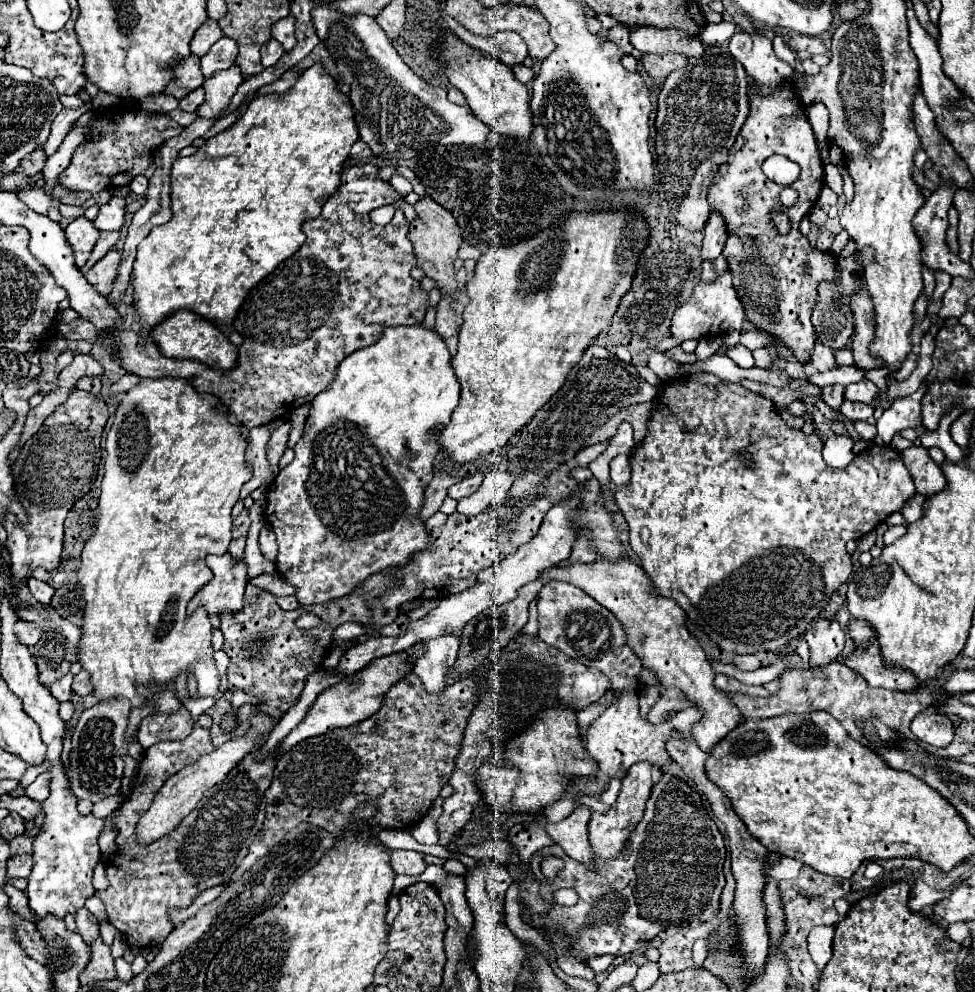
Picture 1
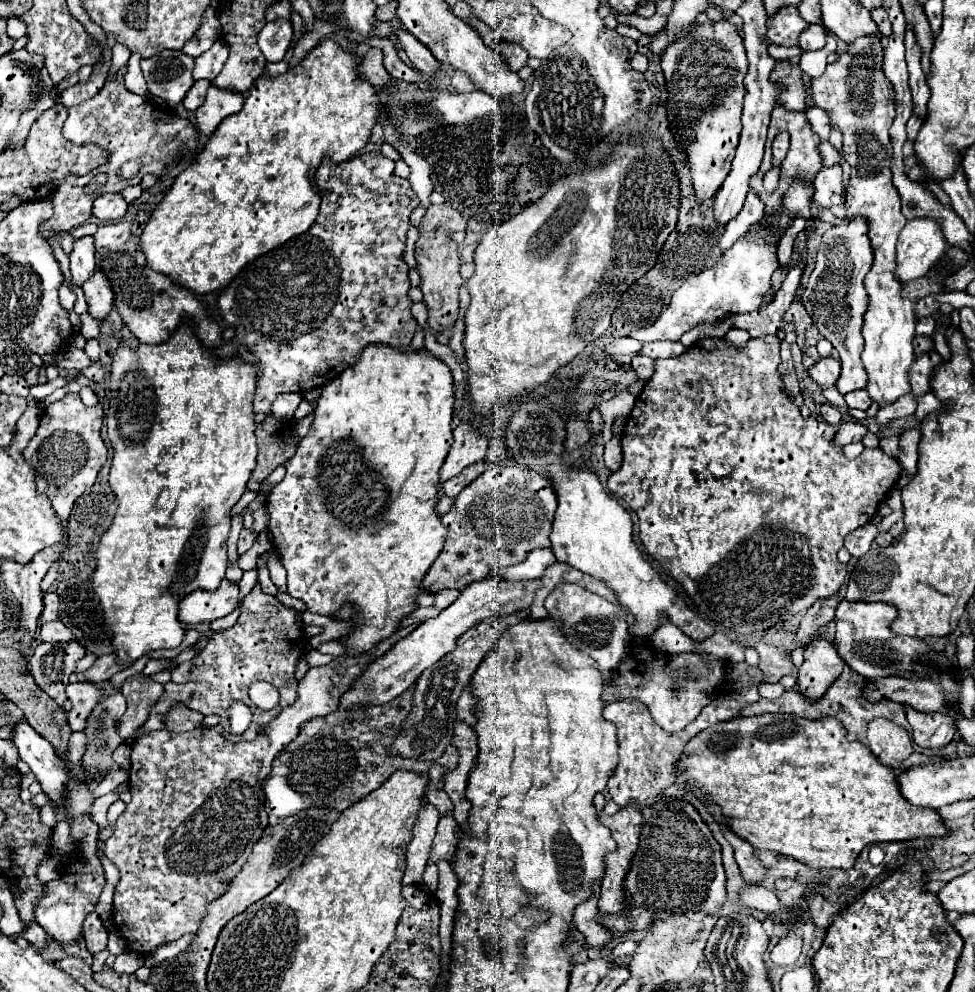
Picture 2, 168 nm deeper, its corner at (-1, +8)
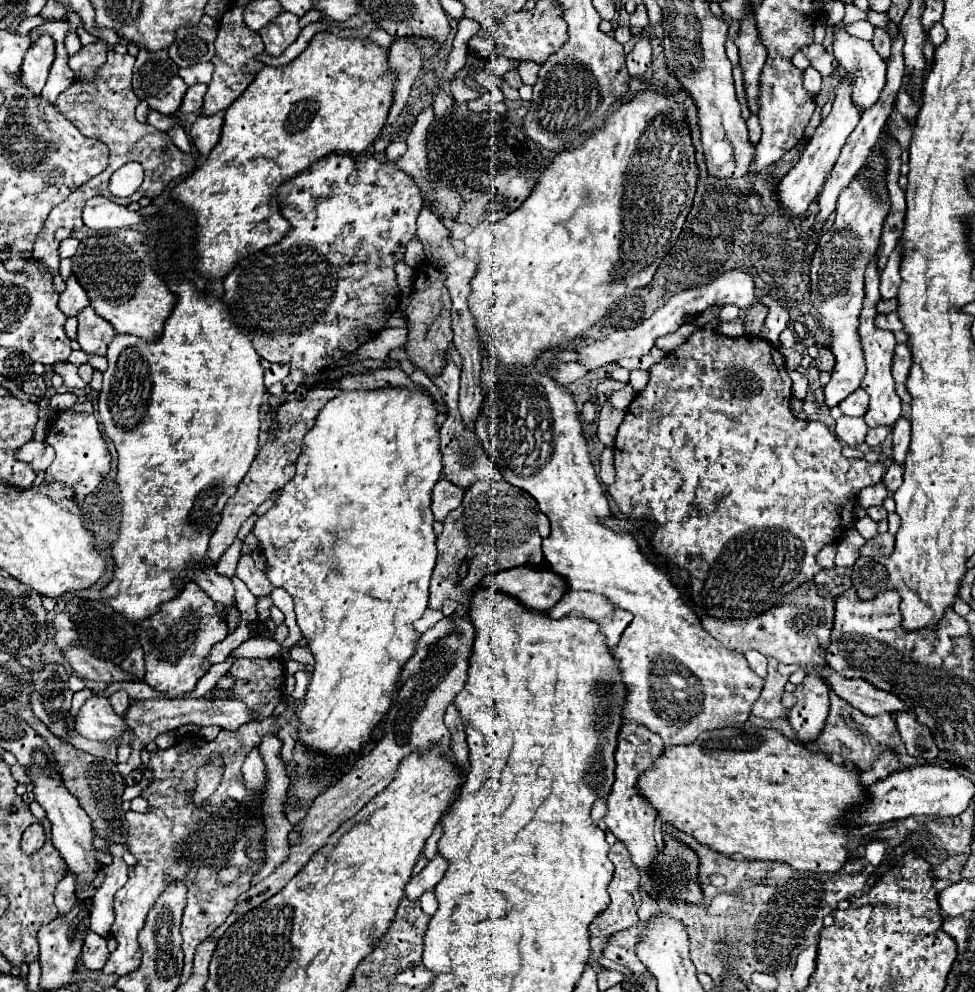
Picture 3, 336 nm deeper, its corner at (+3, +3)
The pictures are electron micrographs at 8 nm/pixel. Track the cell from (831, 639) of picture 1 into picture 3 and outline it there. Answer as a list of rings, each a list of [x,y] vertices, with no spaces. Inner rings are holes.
[[[811,673],[795,691],[797,705],[791,707],[787,719],[801,743],[815,743],[829,715],[829,689],[821,677]]]

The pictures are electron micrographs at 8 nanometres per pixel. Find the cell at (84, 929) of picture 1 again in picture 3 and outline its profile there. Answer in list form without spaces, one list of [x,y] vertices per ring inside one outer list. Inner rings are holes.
[[[89,931],[83,943],[83,953],[81,961],[87,969],[97,969],[101,971],[109,959],[109,949],[107,949],[107,939]]]

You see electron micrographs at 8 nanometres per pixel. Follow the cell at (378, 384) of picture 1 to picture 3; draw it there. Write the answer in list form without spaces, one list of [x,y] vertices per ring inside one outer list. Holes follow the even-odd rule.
[[[377,389],[377,391],[345,391],[333,401],[329,401],[319,417],[317,425],[303,437],[303,449],[301,457],[297,459],[297,473],[295,477],[281,489],[281,497],[275,501],[275,505],[259,517],[253,533],[259,541],[261,553],[267,559],[265,575],[275,585],[285,589],[293,603],[297,613],[297,625],[303,631],[303,637],[307,639],[307,647],[311,649],[315,657],[313,665],[313,679],[309,683],[309,689],[303,699],[303,707],[299,711],[299,729],[297,729],[297,741],[305,745],[307,749],[313,749],[317,753],[343,759],[353,757],[361,753],[361,747],[373,739],[373,729],[383,721],[383,717],[389,711],[389,705],[397,693],[399,677],[405,667],[405,663],[415,653],[415,645],[419,641],[419,633],[413,629],[413,621],[421,619],[423,611],[429,605],[429,577],[435,567],[437,559],[437,545],[435,545],[435,533],[433,533],[433,513],[429,509],[431,505],[431,491],[433,485],[439,481],[441,475],[441,451],[439,451],[439,429],[435,425],[437,411],[433,407],[431,397],[423,395],[421,391],[409,391],[409,389]]]

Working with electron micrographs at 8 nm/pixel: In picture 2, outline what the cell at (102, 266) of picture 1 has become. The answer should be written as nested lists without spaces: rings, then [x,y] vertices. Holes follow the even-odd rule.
[[[95,268],[95,274],[83,284],[85,300],[89,304],[89,312],[97,320],[105,320],[113,304],[113,284],[101,268]]]

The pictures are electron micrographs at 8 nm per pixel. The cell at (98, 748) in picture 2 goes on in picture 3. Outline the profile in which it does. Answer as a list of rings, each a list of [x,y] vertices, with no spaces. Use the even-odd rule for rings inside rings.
[[[121,689],[121,691],[117,691],[117,693],[113,693],[113,695],[109,697],[109,701],[111,701],[113,709],[115,709],[119,715],[123,715],[123,713],[125,713],[125,709],[129,707],[129,703],[131,703],[129,695],[127,695],[123,689]]]

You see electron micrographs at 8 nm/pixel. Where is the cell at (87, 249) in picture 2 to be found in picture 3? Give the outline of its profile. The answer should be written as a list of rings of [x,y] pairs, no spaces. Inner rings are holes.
[[[71,275],[67,281],[67,289],[59,295],[59,309],[67,317],[75,317],[87,305],[89,305],[89,297],[85,295],[85,289],[81,289],[81,285],[77,285],[77,279],[73,279],[73,275]]]

